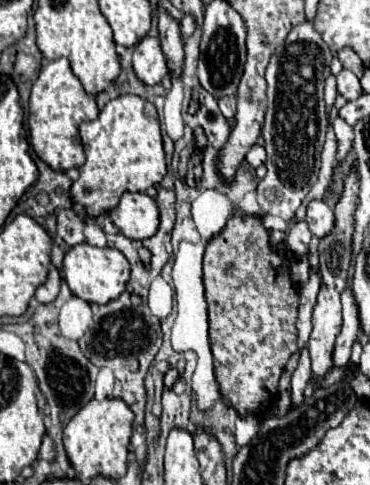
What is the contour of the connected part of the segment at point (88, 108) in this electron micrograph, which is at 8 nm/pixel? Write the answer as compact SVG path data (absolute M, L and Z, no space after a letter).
M66 57L48 61L42 69L38 79L32 85L30 95L30 115L28 115L28 129L32 139L34 153L54 171L68 171L72 167L84 165L84 151L78 135L78 127L84 121L92 121L98 117L98 107L92 95L88 95L80 83L80 79L72 73L70 63Z

